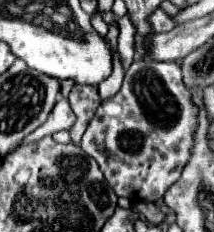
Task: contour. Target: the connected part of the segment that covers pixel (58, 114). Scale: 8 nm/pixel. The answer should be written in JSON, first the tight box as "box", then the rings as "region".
{"box":[20,98,76,144],"region":[[[59,98],[49,114],[46,122],[36,128],[28,138],[24,138],[20,144],[32,144],[36,140],[40,140],[42,136],[48,136],[48,134],[54,134],[58,130],[68,130],[71,128],[76,120],[76,116],[70,108],[67,98]]]}

